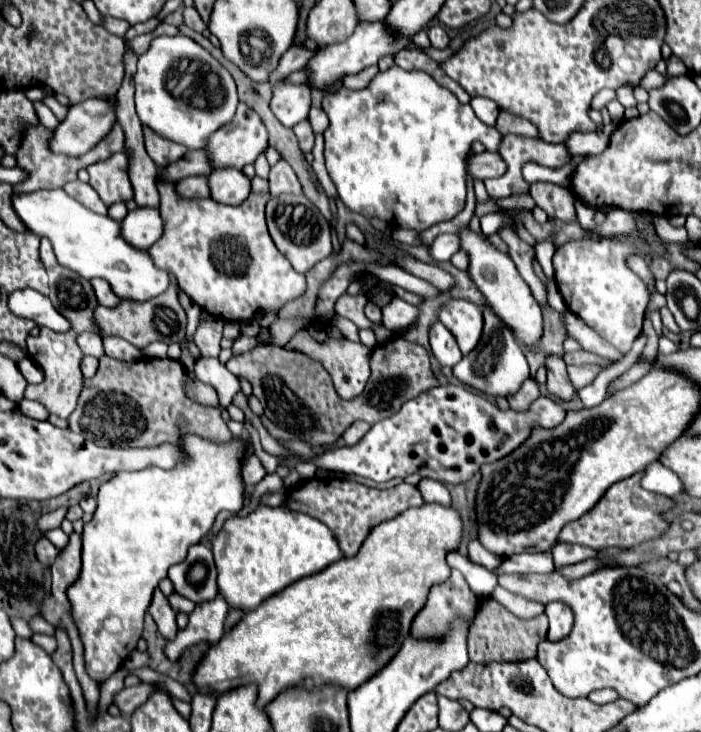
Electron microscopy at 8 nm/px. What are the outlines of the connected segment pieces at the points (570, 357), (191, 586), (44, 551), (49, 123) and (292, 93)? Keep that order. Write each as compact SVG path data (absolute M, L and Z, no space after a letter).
M580 350L580 352L566 352L564 356L562 356L562 360L566 362L566 364L592 364L592 362L596 362L596 364L602 364L602 366L610 366L604 358L600 358L600 356L596 356L596 354L592 354L592 352L584 352L584 350Z
M206 544L192 546L186 560L168 570L168 578L174 584L174 592L194 604L214 600L218 594L216 566L212 550Z
M40 538L40 540L36 542L34 550L36 550L38 560L40 560L44 566L50 566L50 564L56 560L56 556L60 554L60 548L56 548L48 538Z
M34 102L34 110L36 110L40 124L44 124L46 128L56 128L56 124L60 124L60 120L52 114L52 110L48 106L44 106L42 102Z
M278 80L274 84L270 108L284 126L296 126L300 120L306 120L310 110L308 84L290 84L288 80Z

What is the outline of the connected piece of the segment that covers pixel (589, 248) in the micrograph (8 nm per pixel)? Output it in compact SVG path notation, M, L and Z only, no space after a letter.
M614 238L572 240L554 254L554 280L570 312L580 316L622 354L630 352L632 342L642 334L648 292L642 280L628 268L628 256L636 250L628 242Z

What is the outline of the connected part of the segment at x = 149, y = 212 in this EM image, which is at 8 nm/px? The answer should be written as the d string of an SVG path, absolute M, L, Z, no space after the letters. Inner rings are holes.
M136 208L122 220L122 236L128 244L148 250L164 232L158 208Z

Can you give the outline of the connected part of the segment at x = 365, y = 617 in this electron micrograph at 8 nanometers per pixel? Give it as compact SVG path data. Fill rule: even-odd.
M422 504L420 508L408 508L406 512L398 514L396 518L392 520L386 520L382 524L378 524L370 534L368 538L364 540L360 552L352 558L342 558L338 562L334 562L332 566L328 566L326 570L318 572L318 574L312 574L308 578L302 578L298 580L296 584L290 584L288 588L284 588L282 592L270 596L268 600L264 600L264 604L260 604L260 608L252 610L252 612L246 612L244 620L240 620L230 632L226 632L222 636L222 640L214 646L208 648L206 656L202 658L202 662L198 664L196 668L196 674L194 674L194 684L198 686L200 692L210 692L210 690L216 690L218 694L226 692L226 690L232 690L232 688L238 688L238 686L244 686L244 684L250 684L250 682L258 682L258 706L264 708L268 702L272 702L272 698L276 698L284 688L300 682L300 680L306 680L306 678L312 678L316 682L334 682L336 686L344 686L346 690L354 690L358 688L360 684L364 684L370 676L374 676L376 672L380 672L390 660L392 656L400 650L406 634L410 632L410 626L412 626L412 620L414 616L420 612L420 608L426 604L426 598L428 598L428 592L434 584L442 584L450 578L450 566L446 562L446 554L448 552L454 552L458 550L462 542L462 518L460 518L460 512L452 506L442 506L442 504Z

